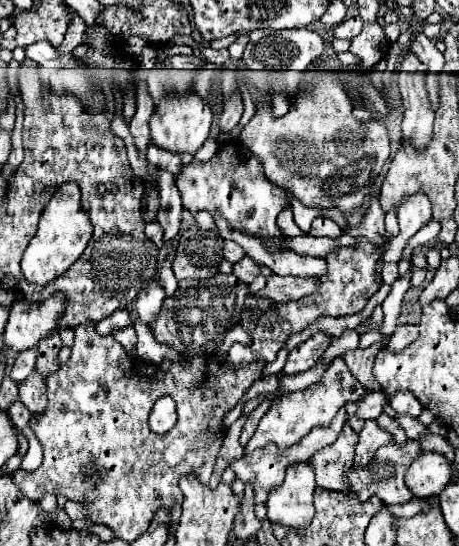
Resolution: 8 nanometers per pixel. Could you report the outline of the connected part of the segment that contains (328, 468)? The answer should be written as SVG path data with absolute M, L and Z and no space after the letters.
M349 424L343 426L335 444L325 446L313 454L311 464L317 474L317 486L335 492L349 492L345 486L345 472L353 466L353 454L359 436L351 430Z

